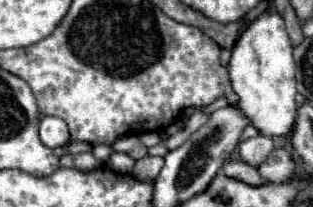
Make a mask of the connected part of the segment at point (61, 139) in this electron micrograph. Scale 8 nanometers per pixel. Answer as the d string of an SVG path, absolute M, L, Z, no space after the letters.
M45 116L39 124L39 138L49 148L63 146L67 142L67 124L57 116Z

